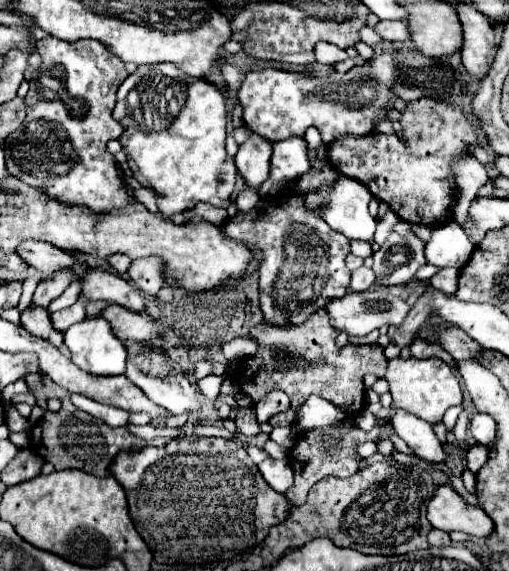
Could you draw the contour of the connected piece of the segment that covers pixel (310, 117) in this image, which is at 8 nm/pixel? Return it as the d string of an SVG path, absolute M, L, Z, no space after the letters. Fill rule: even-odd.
M389 54L375 56L369 64L351 68L349 72L333 72L327 76L309 76L309 74L287 74L283 70L257 70L249 72L243 80L243 86L239 88L239 102L243 106L243 122L259 136L267 138L269 142L279 142L291 136L303 136L309 126L317 126L321 132L321 138L325 144L331 144L339 136L367 136L371 134L371 128L379 116L385 116L389 108L393 108L395 100L395 62Z

